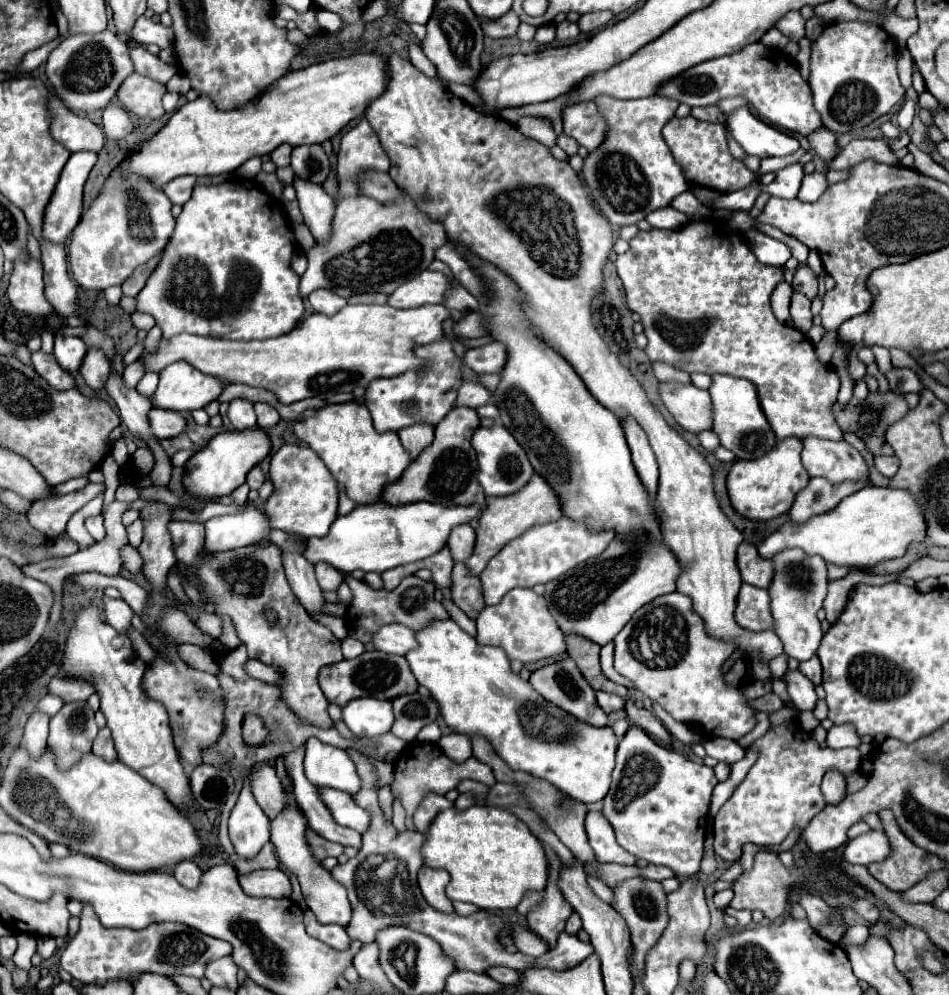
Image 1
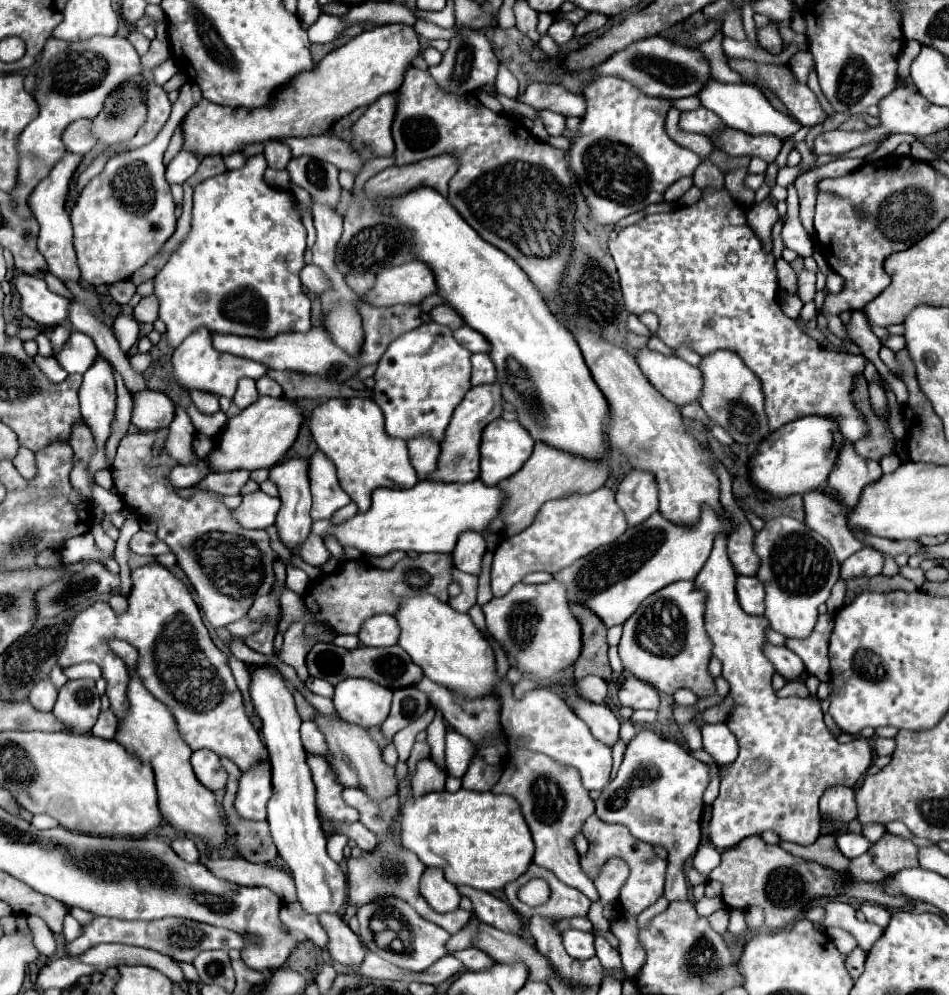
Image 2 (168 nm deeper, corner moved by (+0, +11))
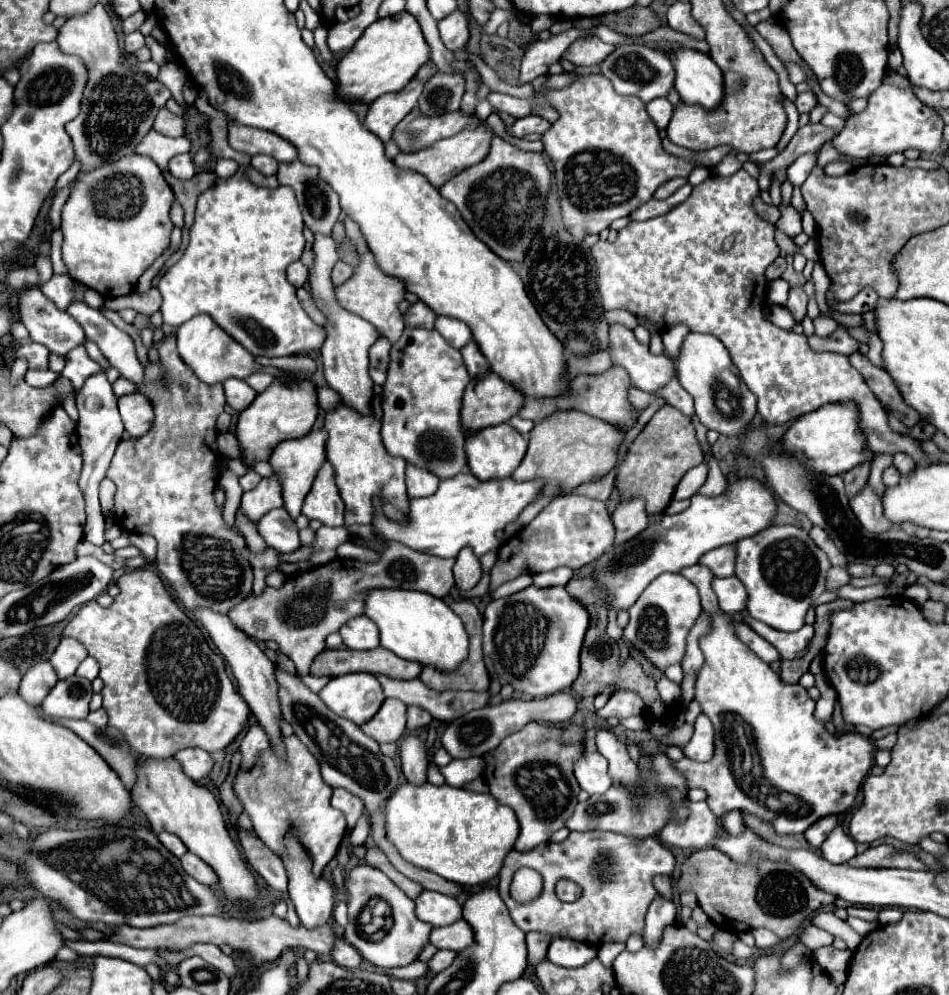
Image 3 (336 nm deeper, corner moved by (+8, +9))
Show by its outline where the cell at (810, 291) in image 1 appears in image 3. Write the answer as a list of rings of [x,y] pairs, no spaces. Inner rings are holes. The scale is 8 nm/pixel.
[[[793,286],[789,290],[789,300],[787,300],[787,308],[791,310],[791,314],[795,316],[797,322],[803,320],[805,312],[807,312],[807,294],[803,290],[803,286]]]

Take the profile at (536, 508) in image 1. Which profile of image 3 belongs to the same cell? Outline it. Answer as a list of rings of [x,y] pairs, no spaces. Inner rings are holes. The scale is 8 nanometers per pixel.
[[[563,410],[553,412],[545,420],[537,422],[529,432],[529,448],[519,464],[519,468],[511,474],[513,480],[543,480],[545,486],[539,492],[539,498],[557,496],[575,490],[581,484],[601,480],[617,462],[617,450],[623,440],[621,430],[615,426],[589,416],[579,410]]]

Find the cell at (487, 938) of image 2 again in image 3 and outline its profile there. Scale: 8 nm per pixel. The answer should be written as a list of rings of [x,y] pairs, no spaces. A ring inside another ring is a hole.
[[[457,920],[449,926],[441,926],[441,928],[433,928],[429,942],[437,948],[447,948],[447,950],[465,950],[469,946],[473,946],[475,942],[475,934],[473,928],[469,926],[467,920]]]

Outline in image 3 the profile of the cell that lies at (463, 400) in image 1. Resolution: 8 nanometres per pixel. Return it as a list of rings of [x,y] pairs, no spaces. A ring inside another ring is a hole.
[[[469,342],[469,344],[461,350],[461,354],[463,354],[465,366],[467,366],[471,378],[477,378],[477,376],[481,376],[481,374],[485,374],[485,372],[489,370],[489,364],[487,364],[485,356],[481,354],[481,350],[477,348],[475,342]]]

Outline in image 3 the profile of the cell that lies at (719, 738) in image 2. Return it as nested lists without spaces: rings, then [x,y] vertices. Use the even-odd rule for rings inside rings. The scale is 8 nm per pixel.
[[[705,714],[695,720],[695,734],[683,748],[683,754],[697,762],[709,762],[715,750],[715,730]]]

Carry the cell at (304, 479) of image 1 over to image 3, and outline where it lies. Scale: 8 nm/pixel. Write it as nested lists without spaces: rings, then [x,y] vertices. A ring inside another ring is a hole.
[[[325,462],[305,498],[303,514],[321,520],[325,526],[343,526],[343,500],[333,480],[333,466]]]

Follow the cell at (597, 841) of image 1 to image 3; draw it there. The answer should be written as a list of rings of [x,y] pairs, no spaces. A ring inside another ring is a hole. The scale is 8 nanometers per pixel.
[[[571,832],[561,844],[543,844],[531,852],[511,850],[499,872],[499,894],[509,908],[513,922],[523,930],[541,930],[561,938],[573,938],[589,944],[625,942],[629,934],[643,932],[645,914],[655,898],[653,876],[671,874],[675,868],[673,854],[657,838],[629,838],[615,832]],[[529,866],[543,876],[543,892],[529,904],[519,904],[509,896],[509,884],[515,870]],[[569,878],[583,888],[579,900],[567,904],[555,894],[555,882]]]

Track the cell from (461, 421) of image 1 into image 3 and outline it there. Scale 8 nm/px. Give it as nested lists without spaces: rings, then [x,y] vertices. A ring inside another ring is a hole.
[[[495,372],[473,378],[465,388],[461,406],[461,426],[465,434],[507,422],[523,404],[523,396]]]

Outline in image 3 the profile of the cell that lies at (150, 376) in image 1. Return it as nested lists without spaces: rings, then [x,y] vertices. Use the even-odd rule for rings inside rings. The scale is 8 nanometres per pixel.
[[[239,166],[233,176],[217,178],[205,194],[199,194],[195,222],[189,230],[189,244],[181,260],[163,274],[157,286],[163,296],[159,310],[163,324],[177,328],[193,316],[209,314],[217,326],[221,326],[253,356],[293,356],[319,352],[325,340],[325,330],[305,314],[299,298],[295,296],[295,288],[285,276],[287,266],[299,260],[305,246],[301,210],[295,194],[289,186],[279,186],[275,190],[255,186],[247,178],[247,168],[249,166]]]

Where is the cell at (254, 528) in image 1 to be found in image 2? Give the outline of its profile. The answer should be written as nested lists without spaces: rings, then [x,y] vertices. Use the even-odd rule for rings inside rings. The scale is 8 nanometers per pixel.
[[[257,490],[243,496],[243,502],[237,510],[233,510],[233,518],[243,528],[267,528],[275,524],[277,512],[279,512],[279,498],[271,498],[265,492]]]

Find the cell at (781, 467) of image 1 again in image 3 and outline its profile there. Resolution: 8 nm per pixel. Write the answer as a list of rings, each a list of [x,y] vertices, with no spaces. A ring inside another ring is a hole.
[[[851,402],[827,404],[815,412],[797,418],[783,434],[781,442],[785,442],[785,450],[789,450],[789,454],[797,454],[797,458],[805,458],[805,462],[809,462],[813,470],[821,470],[821,474],[829,474],[829,476],[843,474],[855,468],[857,464],[873,458],[873,452],[865,446],[865,436],[859,434],[857,410]],[[859,438],[861,444],[857,442]]]

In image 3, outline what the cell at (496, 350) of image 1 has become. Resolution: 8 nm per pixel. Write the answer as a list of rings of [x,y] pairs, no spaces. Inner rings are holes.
[[[437,316],[437,322],[435,322],[435,330],[457,350],[461,350],[463,346],[467,346],[467,342],[473,340],[471,336],[471,330],[465,322],[461,320],[453,320],[453,318],[447,318],[447,316]]]

